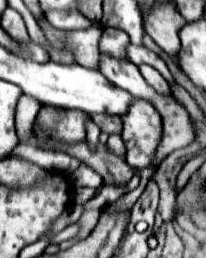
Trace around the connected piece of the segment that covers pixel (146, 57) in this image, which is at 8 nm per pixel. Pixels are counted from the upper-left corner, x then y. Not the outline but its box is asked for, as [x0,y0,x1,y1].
[129,45,175,85]

